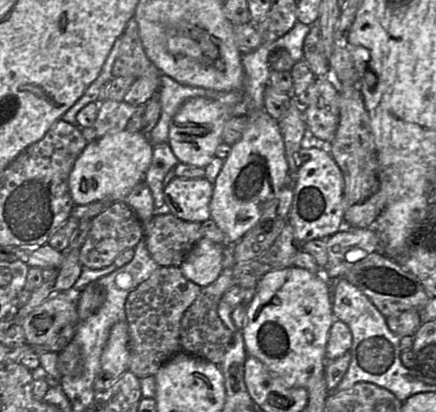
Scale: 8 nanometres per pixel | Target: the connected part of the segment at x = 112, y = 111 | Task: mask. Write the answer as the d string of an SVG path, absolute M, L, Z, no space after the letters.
M104 100L99 103L97 118L92 126L81 128L82 134L88 142L104 135L124 130L129 119L136 113L138 106L124 101Z

